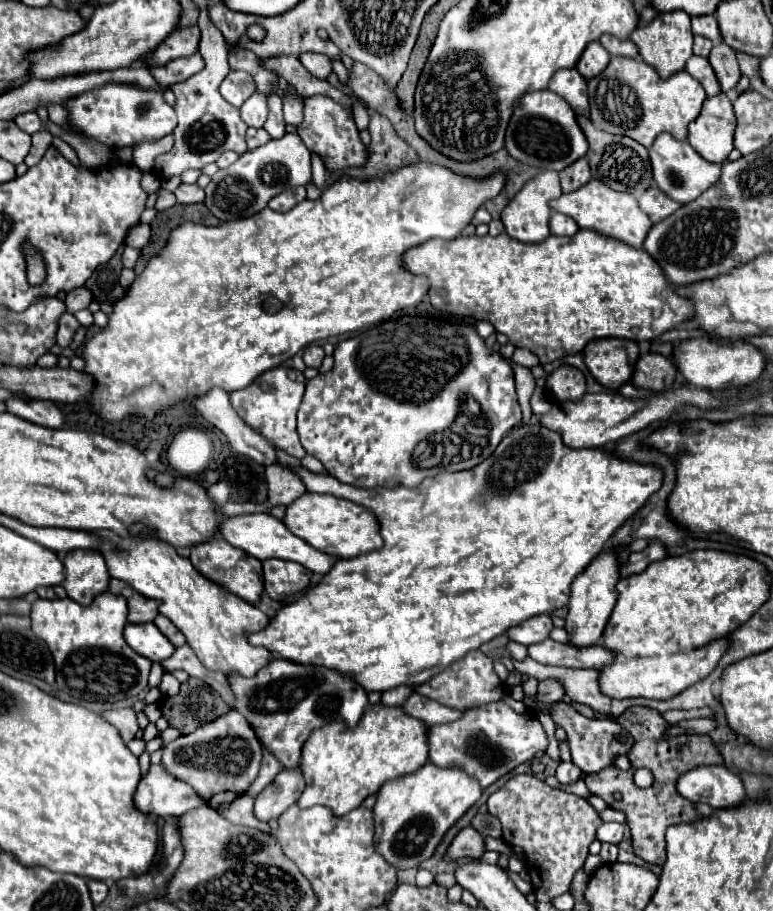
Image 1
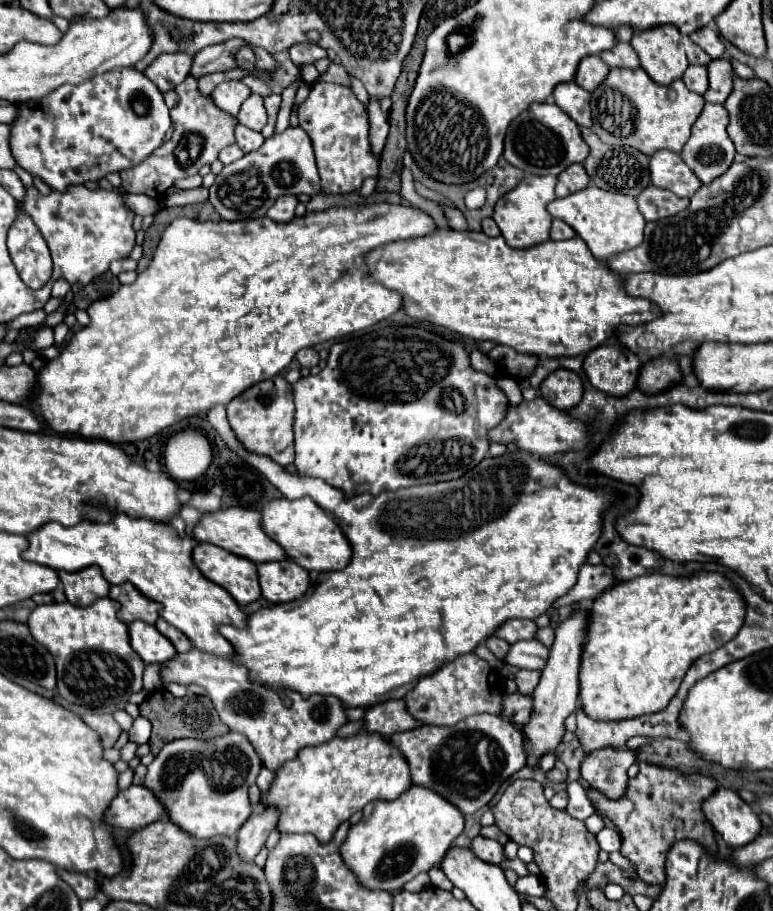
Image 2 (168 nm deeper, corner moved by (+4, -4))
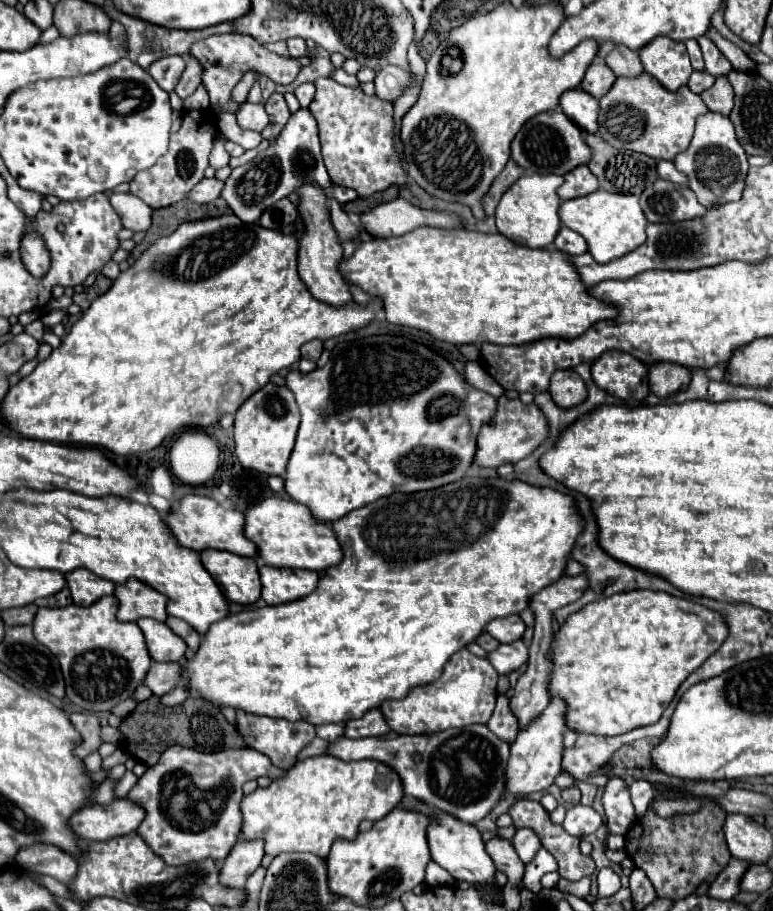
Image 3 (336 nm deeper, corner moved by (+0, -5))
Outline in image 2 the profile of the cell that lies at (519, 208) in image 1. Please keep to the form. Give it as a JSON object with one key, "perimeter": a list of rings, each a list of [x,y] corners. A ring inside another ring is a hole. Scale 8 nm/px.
{"perimeter":[[[527,175],[513,191],[509,191],[507,195],[503,195],[497,201],[493,219],[495,219],[497,227],[501,229],[501,235],[505,237],[509,247],[525,249],[525,247],[533,247],[533,245],[539,245],[549,239],[551,215],[547,213],[547,203],[551,203],[555,199],[555,183],[557,183],[557,179],[551,175],[547,175],[547,177]]]}

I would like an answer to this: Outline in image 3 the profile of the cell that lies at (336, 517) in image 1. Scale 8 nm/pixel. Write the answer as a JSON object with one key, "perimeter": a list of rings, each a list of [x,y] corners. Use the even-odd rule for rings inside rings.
{"perimeter":[[[265,498],[253,504],[245,512],[243,534],[257,546],[259,562],[275,568],[307,568],[307,570],[327,570],[343,560],[341,546],[331,530],[331,524],[321,524],[311,518],[307,506],[287,500],[287,498]]]}

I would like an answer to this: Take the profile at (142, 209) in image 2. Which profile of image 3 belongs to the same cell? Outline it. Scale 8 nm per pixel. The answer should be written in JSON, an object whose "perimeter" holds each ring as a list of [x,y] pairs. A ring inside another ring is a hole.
{"perimeter":[[[111,194],[109,200],[111,200],[111,206],[119,214],[125,228],[129,228],[133,232],[145,232],[151,226],[153,210],[145,202],[141,202],[137,196],[133,196],[133,194]]]}

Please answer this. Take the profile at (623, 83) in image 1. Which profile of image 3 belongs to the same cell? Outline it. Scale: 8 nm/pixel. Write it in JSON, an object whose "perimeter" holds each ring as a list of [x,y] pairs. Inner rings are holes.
{"perimeter":[[[645,72],[639,78],[617,78],[613,88],[599,100],[599,104],[599,132],[605,142],[611,142],[615,148],[647,154],[657,160],[673,160],[679,152],[687,150],[693,138],[695,118],[707,112],[701,96],[691,94],[687,86],[679,88],[677,92],[669,92]]]}

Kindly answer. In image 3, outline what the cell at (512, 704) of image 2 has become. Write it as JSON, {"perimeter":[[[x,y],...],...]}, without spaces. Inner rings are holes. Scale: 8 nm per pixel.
{"perimeter":[[[507,696],[497,698],[495,712],[487,722],[487,726],[499,740],[513,742],[517,738],[517,730],[515,730],[515,718],[511,718],[511,710],[507,710],[507,702],[509,702]]]}

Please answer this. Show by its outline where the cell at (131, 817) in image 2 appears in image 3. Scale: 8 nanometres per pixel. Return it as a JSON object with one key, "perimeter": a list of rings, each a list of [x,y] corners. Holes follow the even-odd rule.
{"perimeter":[[[119,798],[109,804],[83,806],[69,818],[69,828],[77,838],[93,842],[131,834],[139,828],[139,822],[143,822],[143,810],[131,806],[127,798]]]}

